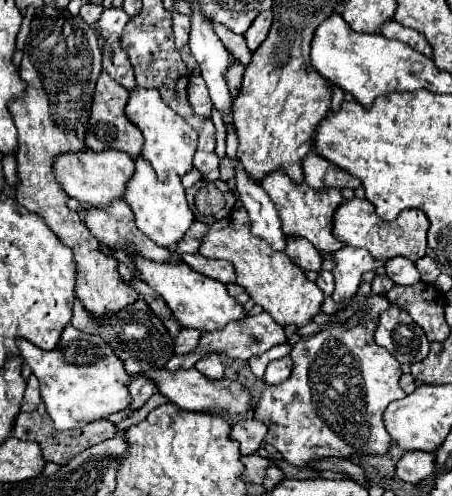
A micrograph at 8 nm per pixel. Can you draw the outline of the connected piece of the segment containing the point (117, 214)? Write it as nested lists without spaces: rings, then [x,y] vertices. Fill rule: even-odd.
[[[114,199],[110,207],[86,207],[84,225],[90,229],[90,233],[100,239],[106,245],[116,245],[124,249],[126,243],[134,247],[136,253],[144,255],[152,261],[168,261],[172,251],[158,247],[152,239],[146,239],[142,231],[134,225],[132,209],[124,199]]]

